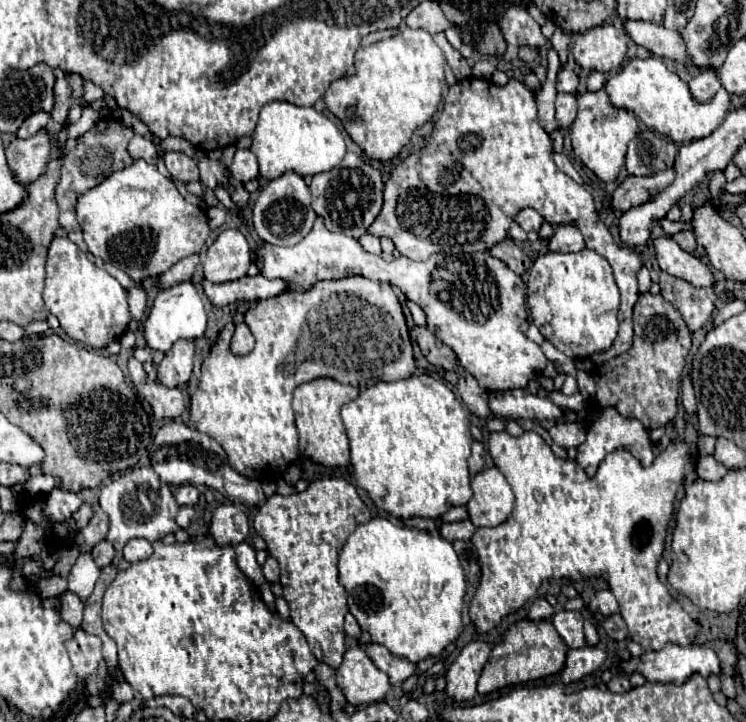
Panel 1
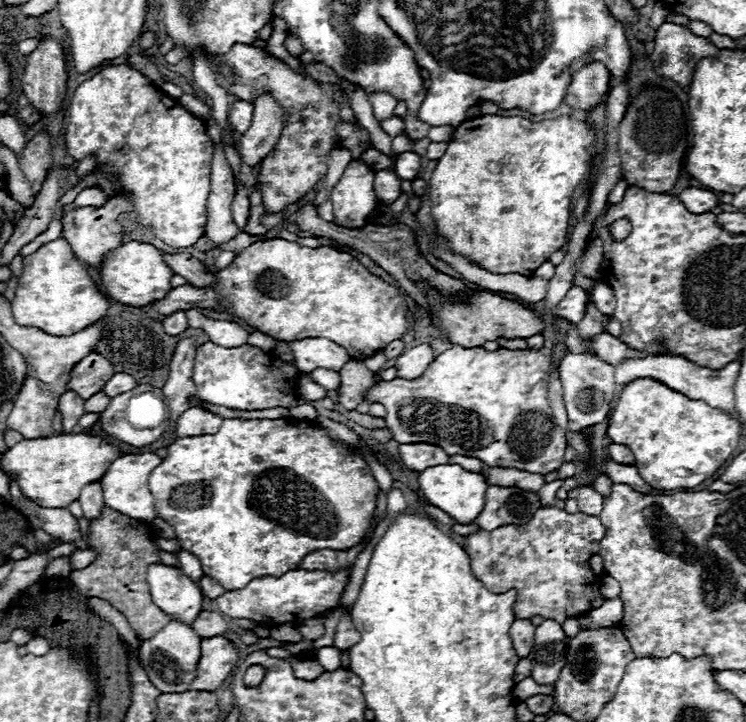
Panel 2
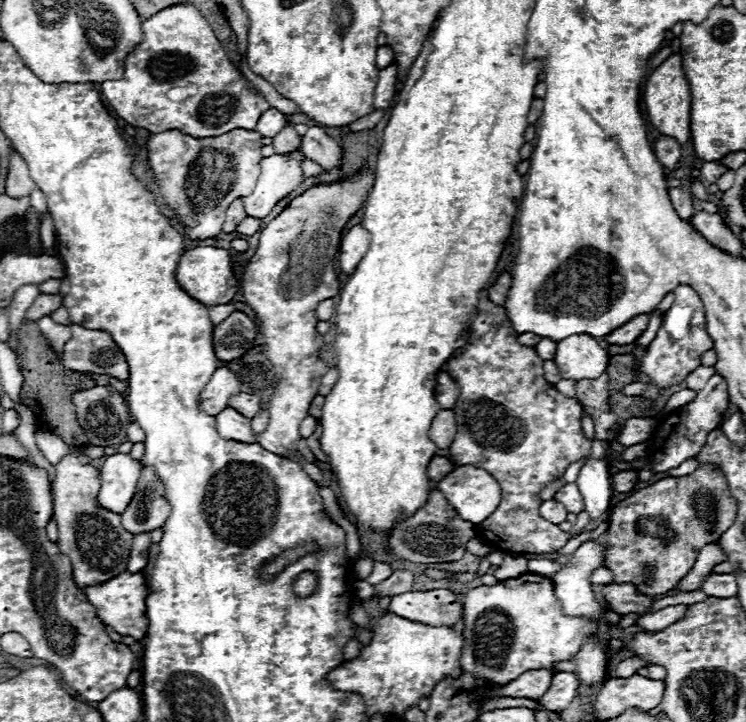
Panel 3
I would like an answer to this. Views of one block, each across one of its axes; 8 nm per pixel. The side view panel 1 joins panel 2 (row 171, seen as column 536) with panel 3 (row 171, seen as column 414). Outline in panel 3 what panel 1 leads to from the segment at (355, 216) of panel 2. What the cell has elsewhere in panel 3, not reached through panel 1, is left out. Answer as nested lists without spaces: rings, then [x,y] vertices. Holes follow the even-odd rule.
[[[300,148],[288,154],[272,154],[268,158],[262,158],[254,192],[242,198],[246,214],[252,218],[264,218],[282,198],[298,188],[304,180],[300,166],[304,158],[306,156]]]

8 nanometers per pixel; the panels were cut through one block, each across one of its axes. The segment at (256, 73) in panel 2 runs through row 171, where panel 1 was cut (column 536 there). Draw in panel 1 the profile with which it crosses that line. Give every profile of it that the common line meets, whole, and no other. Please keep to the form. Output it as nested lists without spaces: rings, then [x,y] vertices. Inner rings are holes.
[[[588,248],[576,254],[546,252],[528,270],[528,308],[542,336],[572,360],[606,352],[616,340],[620,290],[612,266],[604,256]]]

